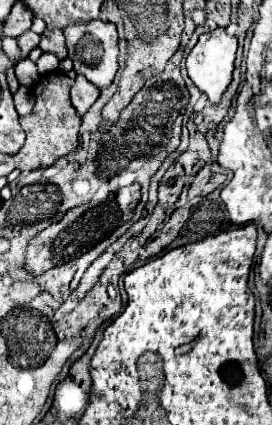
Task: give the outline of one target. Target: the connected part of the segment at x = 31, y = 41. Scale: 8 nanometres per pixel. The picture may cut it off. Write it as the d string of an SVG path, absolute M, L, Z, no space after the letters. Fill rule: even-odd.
M27 30L25 34L21 34L17 38L17 44L19 44L19 50L21 50L21 60L25 60L35 46L39 46L39 40L41 40L41 36L35 34L33 30Z

